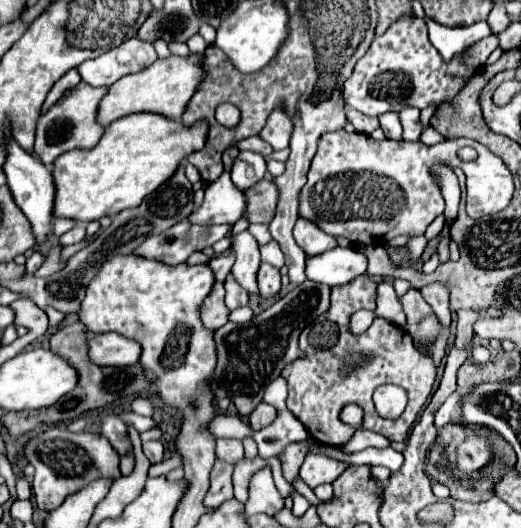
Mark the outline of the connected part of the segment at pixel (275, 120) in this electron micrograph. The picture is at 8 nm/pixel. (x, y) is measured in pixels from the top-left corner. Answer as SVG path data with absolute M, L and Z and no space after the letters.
M277 109L269 117L269 121L263 127L263 131L259 133L259 137L263 137L263 141L267 141L275 151L277 149L285 149L289 145L291 129L293 129L293 125L291 125L289 117L281 109Z

